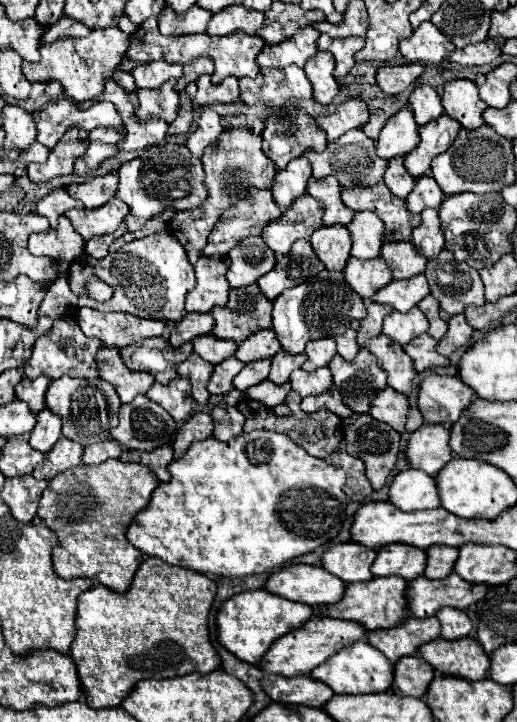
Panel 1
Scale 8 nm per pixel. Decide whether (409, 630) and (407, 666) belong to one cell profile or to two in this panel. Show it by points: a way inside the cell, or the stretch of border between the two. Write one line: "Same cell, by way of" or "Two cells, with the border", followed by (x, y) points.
Two cells, with the border (394, 664), (396, 664), (400, 659), (402, 659), (402, 657), (419, 655)

